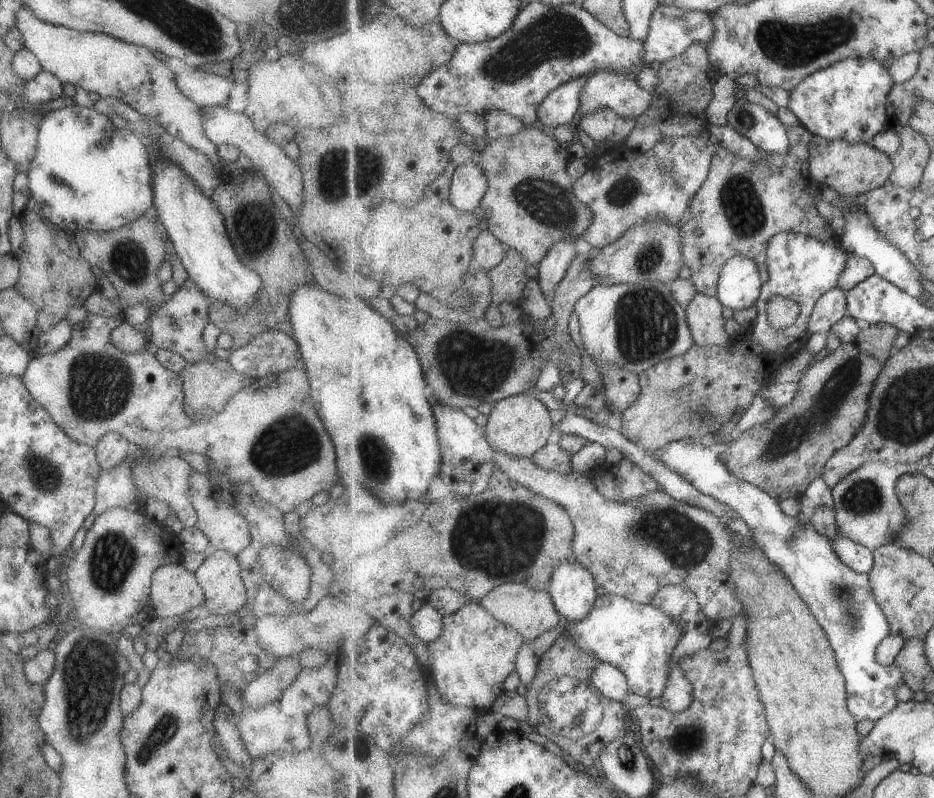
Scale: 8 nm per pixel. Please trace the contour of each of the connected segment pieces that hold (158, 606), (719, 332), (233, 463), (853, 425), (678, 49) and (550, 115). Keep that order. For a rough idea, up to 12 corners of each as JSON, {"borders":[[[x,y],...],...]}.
{"borders":[[[181,562],[157,567],[150,582],[154,617],[203,605],[194,573]],[[703,293],[686,307],[699,346],[733,343],[725,308]],[[87,311],[20,376],[71,440],[205,454],[282,513],[336,492],[304,369],[195,422]],[[865,325],[771,422],[720,447],[739,480],[802,498],[865,426],[899,328]],[[660,4],[641,64],[657,66],[715,38],[710,13]],[[585,74],[551,92],[539,108],[549,131],[581,112]]]}

